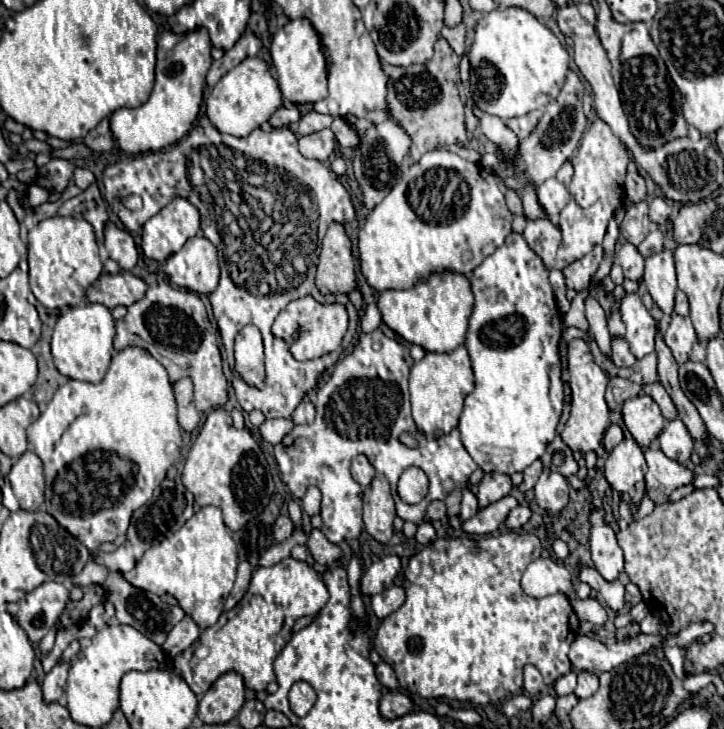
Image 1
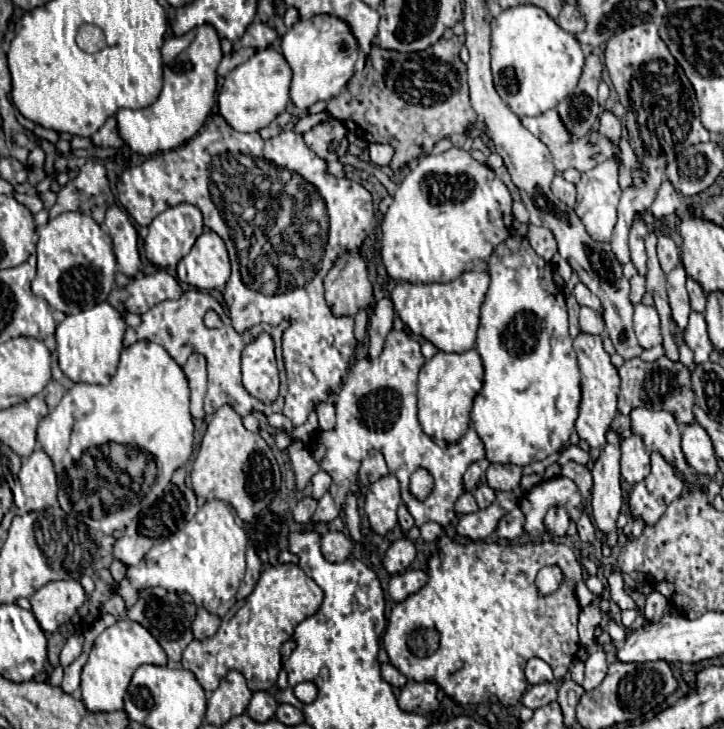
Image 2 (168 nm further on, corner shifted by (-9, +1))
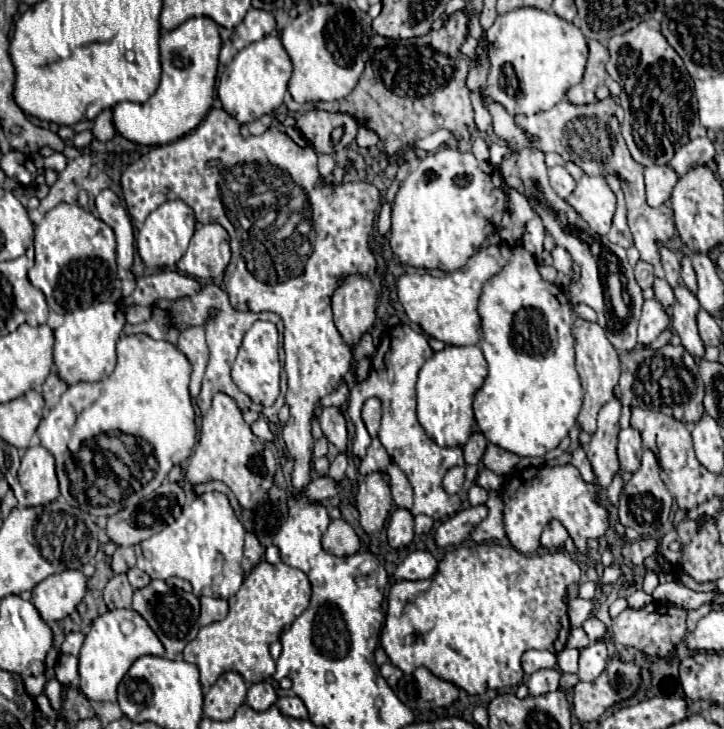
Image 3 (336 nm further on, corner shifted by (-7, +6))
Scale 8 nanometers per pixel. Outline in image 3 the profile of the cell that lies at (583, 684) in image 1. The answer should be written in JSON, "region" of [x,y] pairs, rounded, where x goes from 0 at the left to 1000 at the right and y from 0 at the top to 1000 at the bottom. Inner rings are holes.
{"region":[[[816,881],[811,889],[802,892],[800,900],[800,933],[819,936],[838,914],[838,889],[833,881]]]}

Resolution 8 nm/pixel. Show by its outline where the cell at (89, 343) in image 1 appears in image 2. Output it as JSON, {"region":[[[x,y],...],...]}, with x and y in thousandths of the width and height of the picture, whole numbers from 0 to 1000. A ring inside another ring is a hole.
{"region":[[[137,416],[128,424],[112,427],[106,432],[93,432],[90,440],[79,446],[79,490],[84,509],[101,525],[131,525],[148,528],[162,509],[164,487],[167,487],[167,468],[173,457],[173,438],[162,424],[151,416]]]}

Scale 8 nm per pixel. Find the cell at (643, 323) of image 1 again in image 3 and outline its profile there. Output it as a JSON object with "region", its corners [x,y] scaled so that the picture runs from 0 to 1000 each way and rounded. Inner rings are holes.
{"region":[[[905,409],[891,412],[883,436],[883,469],[891,475],[899,472],[921,450],[921,444],[924,444],[924,433],[913,422],[913,417]]]}

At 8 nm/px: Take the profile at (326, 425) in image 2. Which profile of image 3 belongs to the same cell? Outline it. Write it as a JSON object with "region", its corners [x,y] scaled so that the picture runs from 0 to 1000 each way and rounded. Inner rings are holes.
{"region":[[[463,557],[446,560],[446,565],[441,568],[441,582],[443,582],[449,601],[457,609],[463,609],[468,623],[479,623],[479,606],[482,606],[479,582],[477,582],[477,571],[474,571],[471,560],[463,560]]]}

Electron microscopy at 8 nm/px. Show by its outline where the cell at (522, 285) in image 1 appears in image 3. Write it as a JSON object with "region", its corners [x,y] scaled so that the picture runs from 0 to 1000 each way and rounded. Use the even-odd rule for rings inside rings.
{"region":[[[714,335],[706,340],[706,354],[692,373],[670,387],[659,428],[664,433],[662,477],[670,486],[675,513],[656,540],[656,576],[673,604],[689,615],[714,626],[753,626],[758,617],[767,617],[778,601],[783,601],[786,590],[797,579],[805,551],[805,532],[794,508],[789,414],[775,394],[747,381],[744,362],[736,348]]]}

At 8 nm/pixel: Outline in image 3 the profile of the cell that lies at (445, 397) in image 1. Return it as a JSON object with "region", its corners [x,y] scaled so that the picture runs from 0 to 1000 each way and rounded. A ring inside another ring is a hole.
{"region":[[[615,475],[609,483],[601,483],[579,508],[576,519],[576,573],[593,601],[601,604],[604,593],[612,595],[615,612],[640,612],[651,598],[653,582],[653,543],[664,532],[673,516],[673,497],[662,475]]]}

